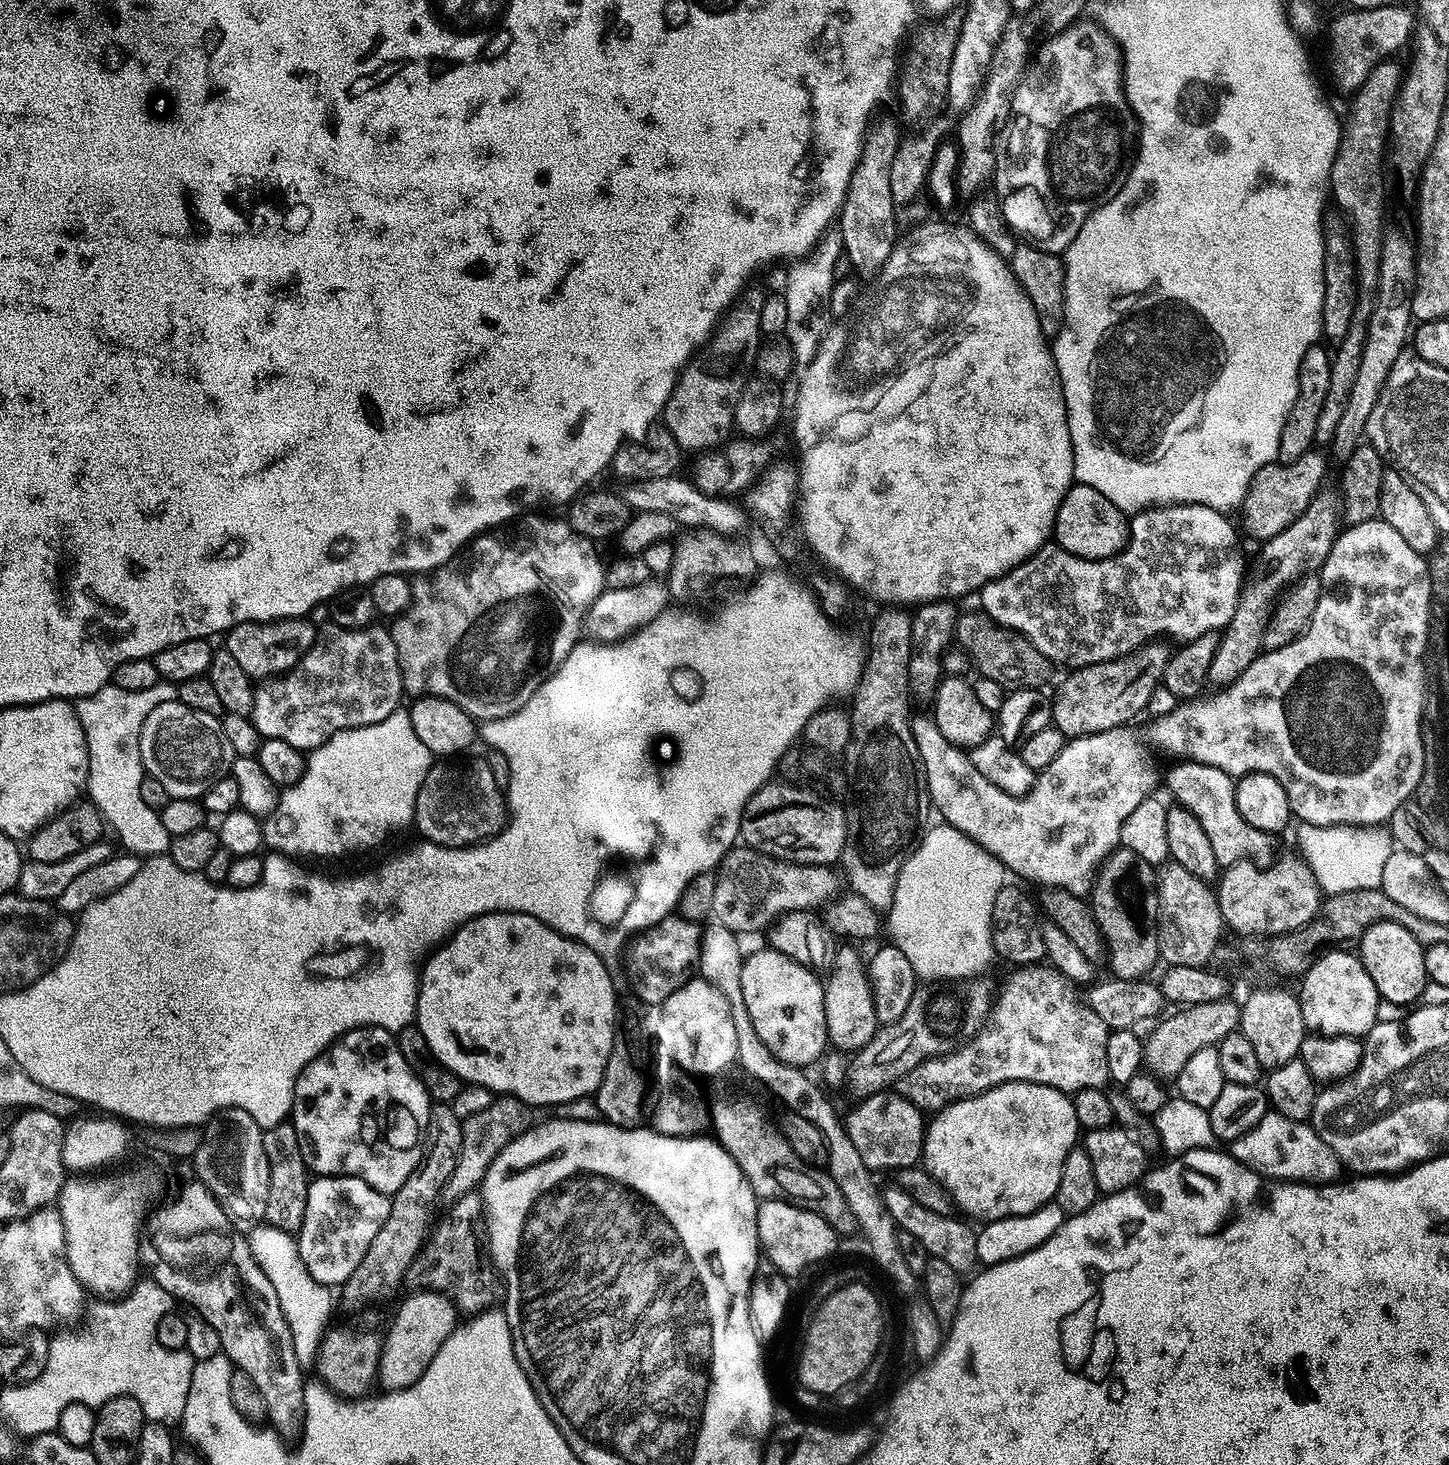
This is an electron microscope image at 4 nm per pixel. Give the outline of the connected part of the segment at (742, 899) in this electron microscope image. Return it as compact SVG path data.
M747 846L733 847L724 855L715 873L712 916L737 934L763 933L786 912L816 910L820 903L829 901L836 888L836 876L832 871L822 864L793 864Z

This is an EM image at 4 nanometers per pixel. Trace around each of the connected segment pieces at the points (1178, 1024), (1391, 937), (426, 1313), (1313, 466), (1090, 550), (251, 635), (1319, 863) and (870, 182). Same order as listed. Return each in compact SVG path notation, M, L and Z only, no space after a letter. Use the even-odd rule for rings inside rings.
M1232 998L1218 1002L1189 1004L1173 1012L1176 1012L1173 1016L1165 1015L1157 1023L1154 1032L1143 1041L1143 1063L1147 1071L1156 1078L1163 1078L1162 1076L1175 1078L1182 1070L1182 1066L1186 1066L1190 1054L1219 1044L1222 1038L1226 1038L1226 1034L1235 1032L1240 1027L1240 1004L1232 1001Z
M1383 920L1360 935L1358 947L1362 966L1366 974L1370 974L1370 982L1374 982L1381 1001L1388 1003L1389 1000L1392 1004L1412 1006L1423 997L1426 985L1425 947L1420 945L1418 938L1414 938L1414 934L1410 934L1410 930L1400 924Z
M416 1290L408 1295L412 1296L401 1302L400 1309L392 1316L388 1333L382 1336L376 1379L384 1392L397 1392L414 1386L414 1382L422 1378L426 1366L434 1362L434 1354L438 1354L442 1342L446 1342L458 1324L455 1305L446 1296L431 1290Z
M1313 450L1302 454L1302 458L1289 464L1267 464L1262 466L1262 470L1258 470L1258 474L1254 474L1244 495L1242 513L1244 512L1244 528L1256 542L1263 542L1282 534L1282 530L1293 524L1321 491L1320 483L1324 480L1324 456L1319 451Z
M1073 483L1064 495L1064 501L1060 503L1056 515L1054 540L1061 548L1078 558L1105 560L1123 550L1124 545L1128 543L1128 520L1126 513L1114 506L1114 502L1106 498L1106 494L1094 490L1094 486Z
M293 618L290 620L266 620L246 622L226 633L226 647L230 654L246 674L253 678L271 678L282 676L310 650L310 646L318 639L318 628L311 624L308 618Z
M1302 822L1296 827L1299 855L1315 877L1316 884L1327 895L1346 890L1377 888L1381 882L1382 866L1394 851L1392 836L1383 825L1340 825L1318 827Z
M878 120L868 128L862 141L860 157L856 162L856 169L852 171L848 193L844 196L844 205L840 207L838 217L838 231L844 243L843 255L867 278L880 271L886 258L892 253L893 244L898 240L898 212L890 194L890 162L894 162L896 150L901 147L902 140L899 130L890 121Z

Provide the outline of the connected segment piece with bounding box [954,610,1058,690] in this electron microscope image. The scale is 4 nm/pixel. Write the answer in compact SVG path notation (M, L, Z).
M983 610L960 614L956 619L955 643L972 657L979 675L994 678L1006 690L1014 688L1047 689L1052 679L1057 679L1057 665L1027 640L1021 632L1015 632L988 617Z

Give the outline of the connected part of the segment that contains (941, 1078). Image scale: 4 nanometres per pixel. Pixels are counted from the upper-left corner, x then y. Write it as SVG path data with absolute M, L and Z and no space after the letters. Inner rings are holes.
M1020 966L1013 972L1016 973L1005 982L1004 989L995 997L984 1027L968 1043L959 1045L947 1054L923 1060L906 1078L906 1095L922 1110L939 1110L946 1104L953 1104L955 1100L976 1096L1000 1084L1041 1084L1073 1094L1087 1088L1103 1089L1106 1082L1109 1083L1106 1046L1110 1029L1089 1001L1076 993L1077 985L1051 966Z

